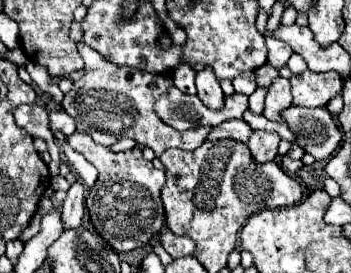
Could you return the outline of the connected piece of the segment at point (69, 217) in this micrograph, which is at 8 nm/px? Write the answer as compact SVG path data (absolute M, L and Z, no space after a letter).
M77 180L75 184L71 184L67 198L63 202L65 228L79 228L83 210L85 210L85 184L81 180Z

